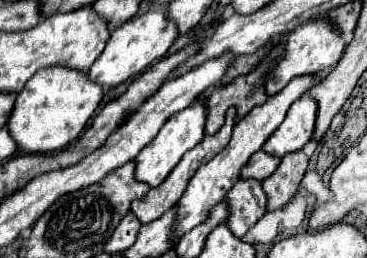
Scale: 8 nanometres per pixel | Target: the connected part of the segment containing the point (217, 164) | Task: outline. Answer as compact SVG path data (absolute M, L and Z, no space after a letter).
M320 74L318 76L300 76L300 78L294 78L282 92L278 92L272 98L268 98L262 106L252 108L252 112L234 126L232 140L228 142L228 146L218 156L214 156L210 162L206 162L204 166L198 168L198 172L192 176L188 188L184 190L182 198L178 200L178 210L176 210L176 220L174 220L174 224L176 224L174 226L174 234L178 238L182 238L186 232L190 232L192 228L196 228L198 224L206 222L206 218L210 216L210 210L214 208L214 204L222 202L224 196L226 196L226 192L240 180L240 168L246 164L246 160L250 160L250 156L262 148L264 140L270 138L270 134L282 124L282 120L286 118L286 112L288 112L290 104L294 100L298 100L302 94L306 94L308 88L314 86L318 80L322 80Z

